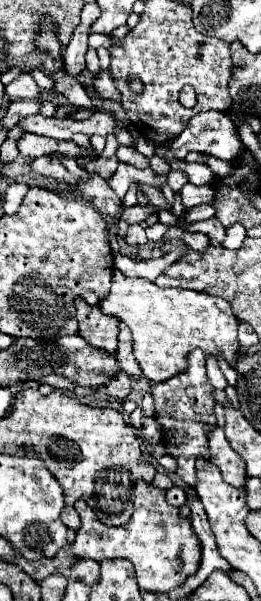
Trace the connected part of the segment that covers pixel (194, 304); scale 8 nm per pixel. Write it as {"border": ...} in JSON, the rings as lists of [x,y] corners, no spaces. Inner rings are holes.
{"border":[[[122,273],[112,275],[112,289],[100,305],[106,315],[114,315],[130,327],[136,361],[140,363],[144,377],[154,383],[162,383],[182,373],[188,367],[188,353],[196,347],[206,355],[222,357],[230,367],[236,367],[240,347],[236,337],[238,319],[220,297],[210,297],[192,289],[160,289],[146,279],[132,279]]]}

